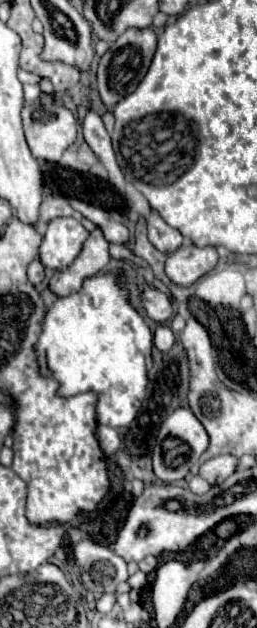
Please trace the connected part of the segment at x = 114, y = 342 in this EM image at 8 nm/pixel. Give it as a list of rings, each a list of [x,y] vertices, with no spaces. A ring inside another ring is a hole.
[[[107,273],[85,279],[75,295],[59,297],[53,303],[35,351],[45,349],[47,369],[59,383],[57,395],[69,397],[93,391],[97,395],[97,423],[125,427],[135,419],[145,397],[145,357],[151,347],[153,335],[147,323],[127,303],[127,295],[117,287],[113,273]]]

